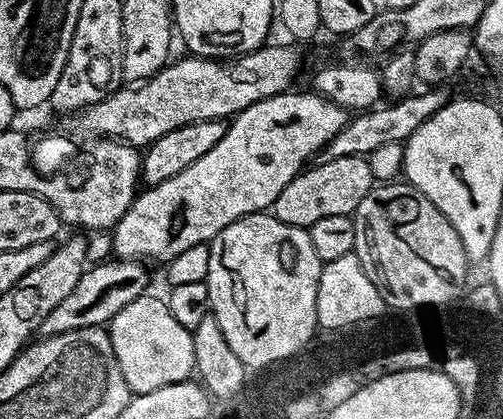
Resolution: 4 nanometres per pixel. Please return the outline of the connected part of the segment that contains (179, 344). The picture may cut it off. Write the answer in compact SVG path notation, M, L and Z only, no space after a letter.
M152 294L139 297L135 302L123 306L119 314L115 314L115 318L107 325L107 331L113 347L113 359L116 360L121 377L127 382L130 393L159 390L159 386L180 384L194 375L193 333L190 329L179 326L179 322L175 322L169 305L164 299L156 300Z

